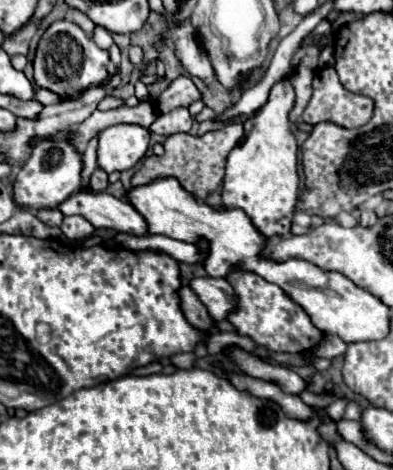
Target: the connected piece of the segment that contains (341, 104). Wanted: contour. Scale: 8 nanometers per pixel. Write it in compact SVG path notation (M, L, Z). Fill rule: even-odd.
M319 69L313 81L313 97L303 111L303 121L309 125L333 121L353 129L365 125L371 113L373 101L369 97L343 89L335 69Z

